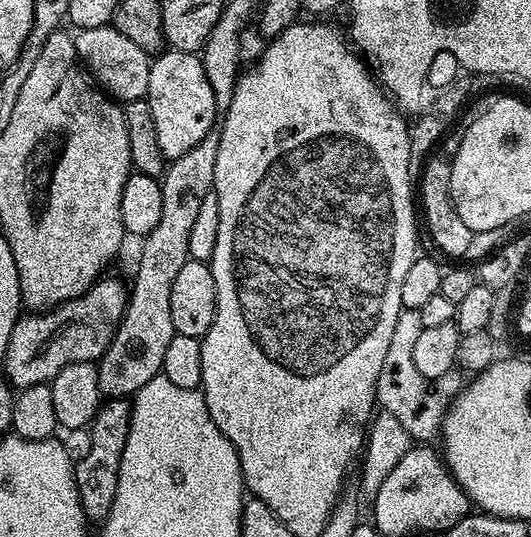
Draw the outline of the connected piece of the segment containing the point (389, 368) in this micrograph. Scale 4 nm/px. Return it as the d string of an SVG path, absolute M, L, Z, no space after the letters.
M402 310L395 321L395 329L391 332L391 341L379 368L379 381L375 385L377 394L376 406L380 410L391 413L397 418L413 441L429 441L432 435L436 436L441 430L441 422L449 410L450 396L436 395L433 392L434 384L419 369L415 369L415 360L411 353L415 350L415 341L419 337L422 326L417 311Z

